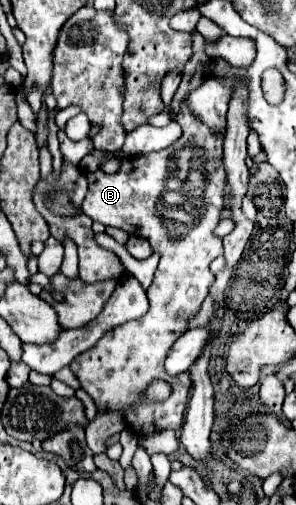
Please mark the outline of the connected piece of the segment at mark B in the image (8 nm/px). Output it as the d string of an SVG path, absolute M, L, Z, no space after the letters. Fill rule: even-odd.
M182 102L180 114L178 114L178 124L182 126L182 138L178 142L174 142L172 146L168 146L166 150L150 152L146 156L138 156L138 158L132 158L132 160L123 159L121 162L122 168L120 168L118 174L106 174L106 172L100 172L100 170L96 170L94 174L90 172L88 174L88 182L90 182L88 194L86 194L80 210L75 209L70 202L70 198L62 192L48 192L44 194L46 206L56 216L73 216L79 212L84 213L88 218L92 218L92 220L96 220L96 222L100 222L104 226L114 226L114 228L126 230L128 234L146 238L152 244L152 248L162 254L158 270L156 270L156 276L154 276L154 282L150 286L150 312L146 312L140 320L132 320L132 322L126 322L126 324L120 324L120 326L112 328L104 338L100 338L96 342L96 346L92 346L90 350L86 350L84 354L80 354L80 356L76 356L72 360L72 372L78 376L82 388L90 394L90 398L94 400L96 408L100 412L108 412L108 410L124 412L128 426L138 436L150 436L154 432L168 430L168 428L178 430L178 426L182 424L182 416L184 416L184 410L186 410L186 404L188 404L190 378L188 378L186 372L182 372L180 376L168 376L164 372L164 360L166 360L166 352L172 348L176 338L184 334L188 320L192 316L196 316L196 312L200 310L202 300L208 296L208 288L214 282L214 274L208 270L208 266L210 266L210 262L216 256L222 254L222 238L216 238L214 232L212 232L218 226L218 222L220 222L218 214L224 208L224 200L222 198L218 200L218 204L206 204L204 206L204 214L198 216L196 222L172 222L170 214L158 214L156 212L156 206L162 202L162 194L166 192L164 184L172 176L172 166L170 164L178 156L178 152L182 148L190 146L190 144L200 148L200 150L204 150L202 158L204 158L206 182L214 182L218 186L218 190L222 190L226 186L224 168L222 168L222 138L224 136L222 134L214 134L212 130L208 130L202 122L198 122L188 112L190 112L188 106ZM152 380L164 380L164 382L168 382L172 386L172 394L168 396L168 400L164 400L164 402L148 402L148 400L140 398L140 392L144 392Z

